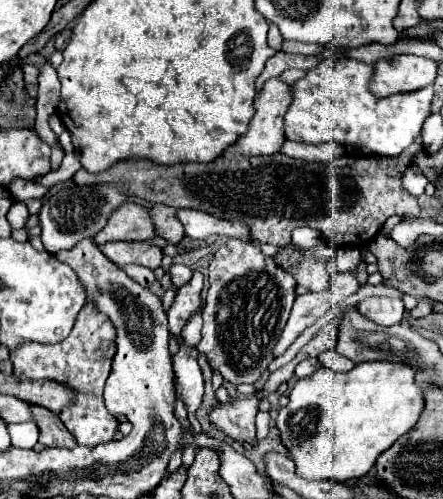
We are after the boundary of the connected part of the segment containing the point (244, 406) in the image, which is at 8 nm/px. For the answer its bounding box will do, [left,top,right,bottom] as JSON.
[212,398,258,444]

